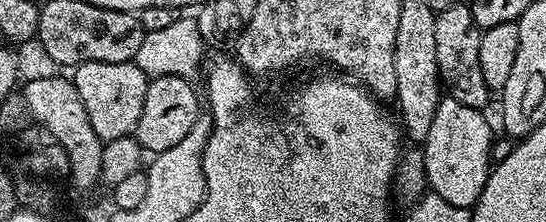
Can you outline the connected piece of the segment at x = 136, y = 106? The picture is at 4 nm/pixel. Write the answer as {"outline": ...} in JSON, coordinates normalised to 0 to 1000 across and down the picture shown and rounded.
{"outline":[[[244,275],[225,284],[152,284],[132,315],[134,387],[159,482],[159,536],[174,572],[174,608],[190,644],[249,604],[255,514],[262,505],[262,446],[269,432],[275,351]]]}

